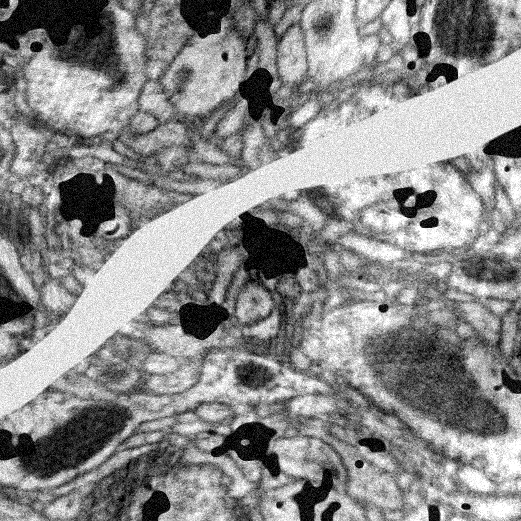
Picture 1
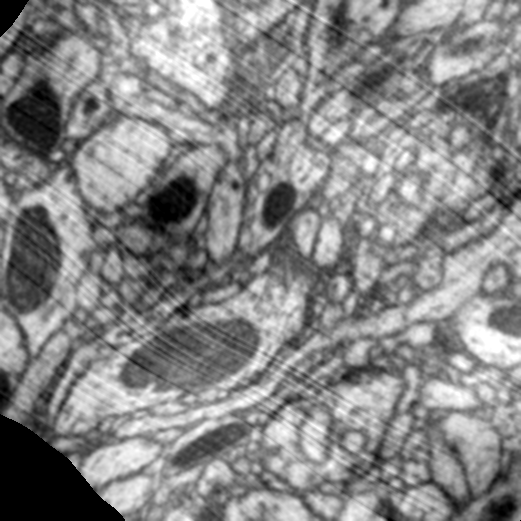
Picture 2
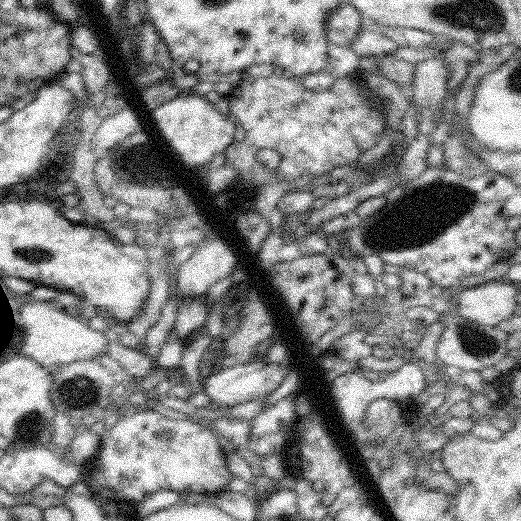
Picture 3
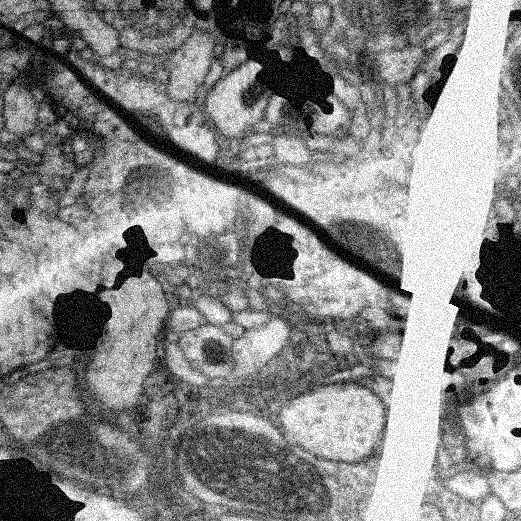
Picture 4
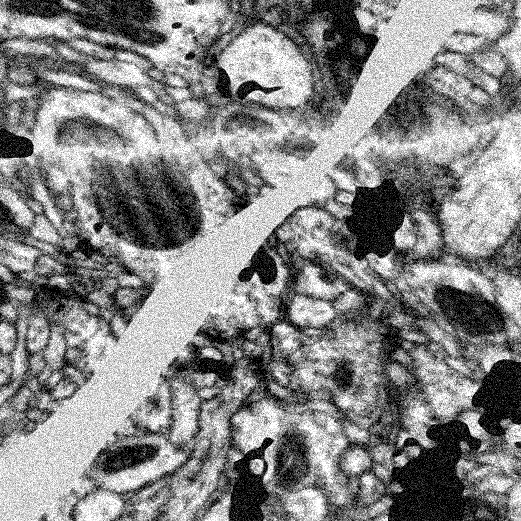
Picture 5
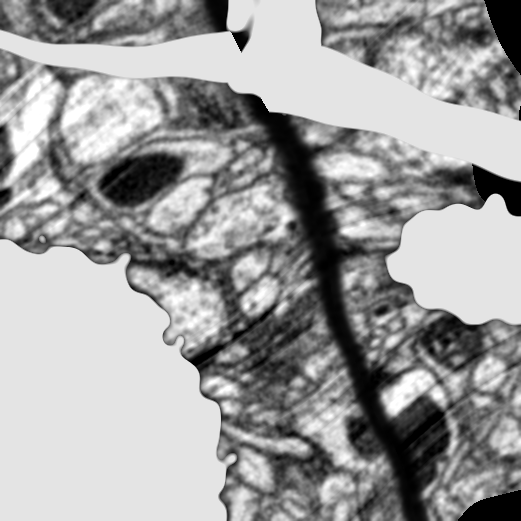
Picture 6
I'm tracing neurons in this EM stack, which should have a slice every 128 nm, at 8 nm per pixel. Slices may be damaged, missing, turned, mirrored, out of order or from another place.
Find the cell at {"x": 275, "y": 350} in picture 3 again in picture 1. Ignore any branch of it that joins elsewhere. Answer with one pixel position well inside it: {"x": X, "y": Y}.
{"x": 258, "y": 300}

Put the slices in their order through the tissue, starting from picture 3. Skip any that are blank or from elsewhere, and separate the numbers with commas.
3, 1, 2, 6, 5, 4

